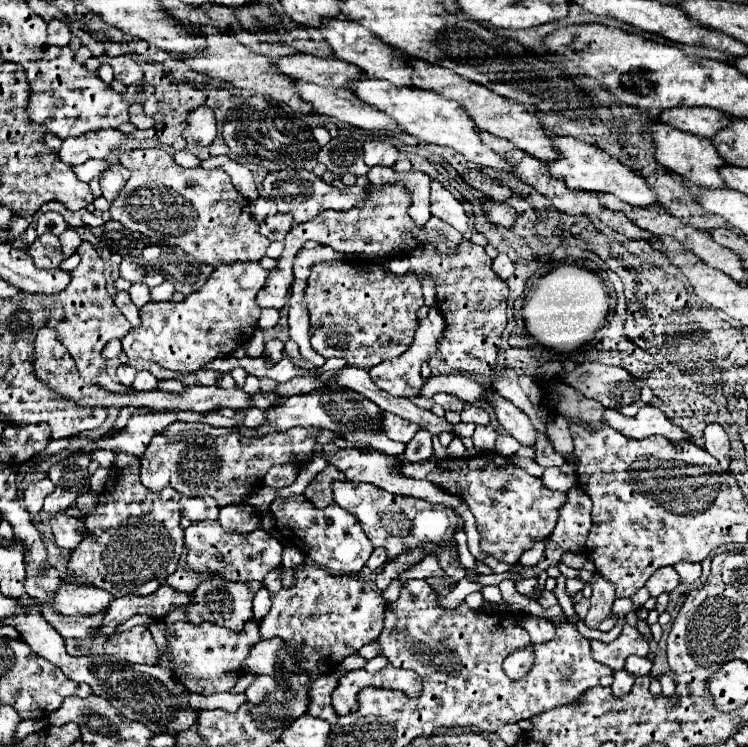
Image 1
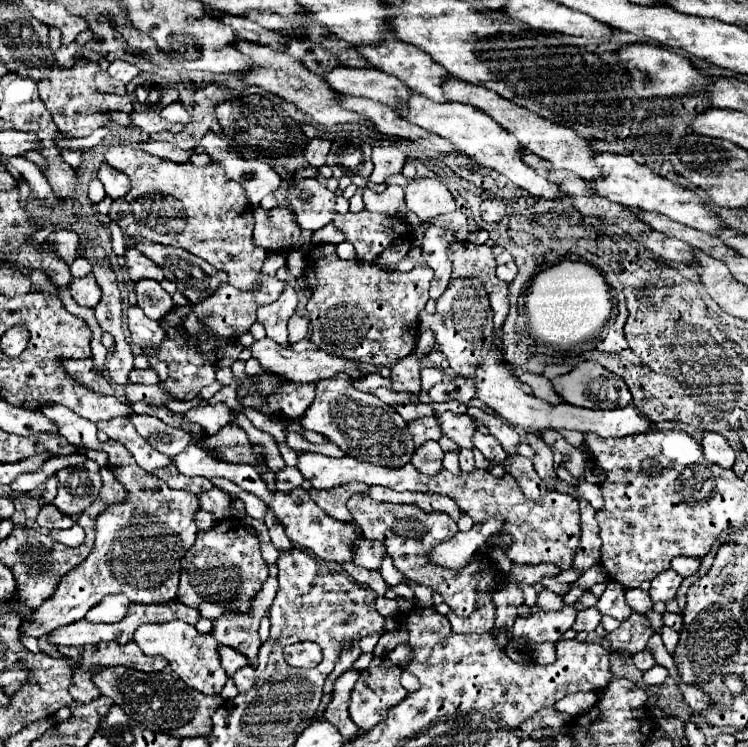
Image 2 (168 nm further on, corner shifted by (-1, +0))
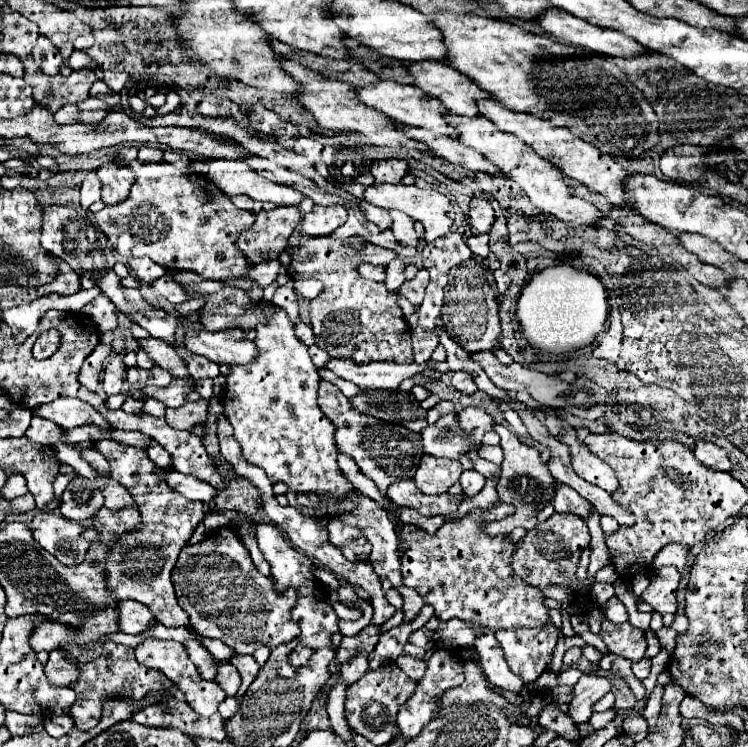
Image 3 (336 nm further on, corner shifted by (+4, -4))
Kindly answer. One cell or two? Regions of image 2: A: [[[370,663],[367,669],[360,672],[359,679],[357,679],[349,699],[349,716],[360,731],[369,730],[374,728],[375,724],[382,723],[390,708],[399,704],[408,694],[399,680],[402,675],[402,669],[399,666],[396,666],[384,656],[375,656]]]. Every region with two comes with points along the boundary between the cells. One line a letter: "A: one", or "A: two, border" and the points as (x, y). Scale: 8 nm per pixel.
A: one

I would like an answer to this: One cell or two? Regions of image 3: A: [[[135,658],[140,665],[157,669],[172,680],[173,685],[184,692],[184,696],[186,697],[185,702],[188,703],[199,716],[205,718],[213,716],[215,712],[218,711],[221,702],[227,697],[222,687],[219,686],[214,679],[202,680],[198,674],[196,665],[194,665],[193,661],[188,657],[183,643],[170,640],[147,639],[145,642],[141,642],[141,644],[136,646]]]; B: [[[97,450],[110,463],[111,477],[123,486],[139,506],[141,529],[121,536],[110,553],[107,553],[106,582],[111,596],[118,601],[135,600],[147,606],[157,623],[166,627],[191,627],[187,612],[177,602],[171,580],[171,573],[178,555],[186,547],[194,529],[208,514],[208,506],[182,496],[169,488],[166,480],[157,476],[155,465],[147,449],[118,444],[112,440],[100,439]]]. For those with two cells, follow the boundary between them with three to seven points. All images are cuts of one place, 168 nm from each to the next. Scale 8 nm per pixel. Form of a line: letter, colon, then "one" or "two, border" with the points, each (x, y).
A: one
B: one

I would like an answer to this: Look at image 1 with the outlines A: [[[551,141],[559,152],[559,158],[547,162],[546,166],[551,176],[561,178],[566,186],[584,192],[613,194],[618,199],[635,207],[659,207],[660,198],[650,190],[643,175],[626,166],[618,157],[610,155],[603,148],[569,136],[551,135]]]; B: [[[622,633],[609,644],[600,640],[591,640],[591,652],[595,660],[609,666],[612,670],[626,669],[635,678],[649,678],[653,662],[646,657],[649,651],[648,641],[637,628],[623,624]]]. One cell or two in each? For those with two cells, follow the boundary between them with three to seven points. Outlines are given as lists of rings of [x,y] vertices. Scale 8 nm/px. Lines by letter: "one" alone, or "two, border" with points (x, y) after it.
A: one
B: two, border (645, 657), (636, 654), (630, 655), (624, 661), (625, 668)

